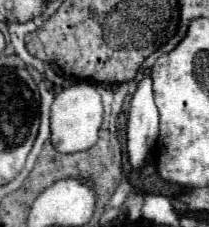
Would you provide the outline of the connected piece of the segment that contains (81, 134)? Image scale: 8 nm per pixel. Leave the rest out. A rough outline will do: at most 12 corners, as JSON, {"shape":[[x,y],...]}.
{"shape":[[95,84],[55,96],[51,142],[81,152],[99,138],[103,102]]}

